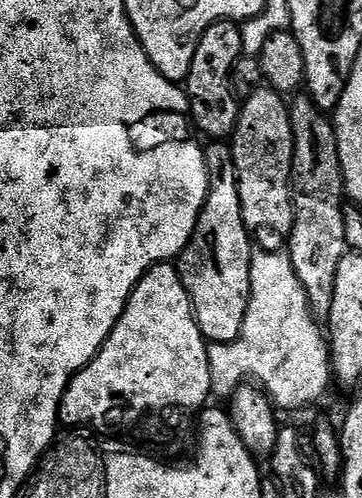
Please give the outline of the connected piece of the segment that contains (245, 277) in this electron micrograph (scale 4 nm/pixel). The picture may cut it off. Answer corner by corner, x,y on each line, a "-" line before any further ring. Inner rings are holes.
226,141
205,144
208,193
196,221
194,236
176,260
184,289
194,310
194,319
210,343
231,343
240,337
250,300
252,235
244,225
240,209
238,170
234,149

